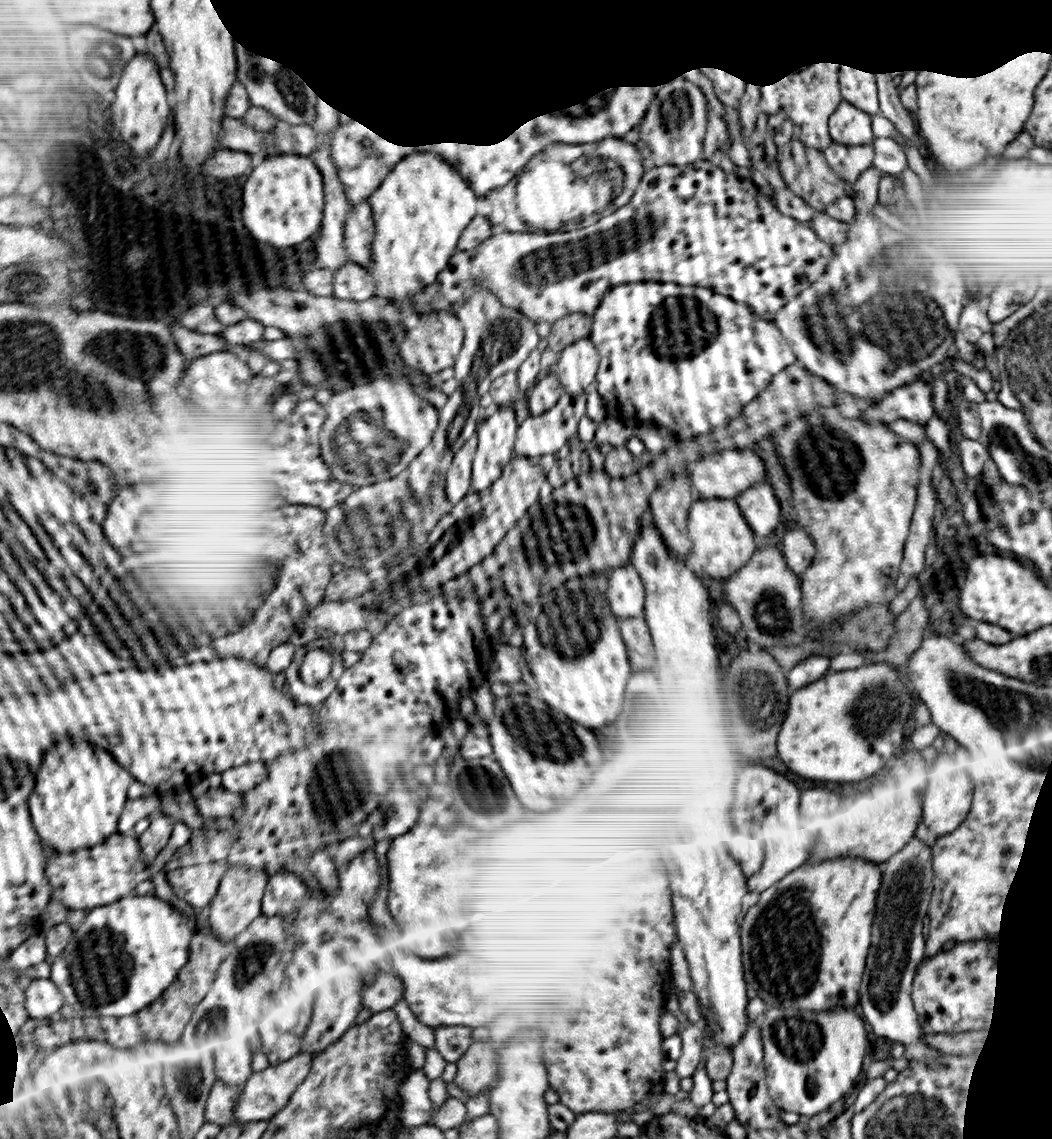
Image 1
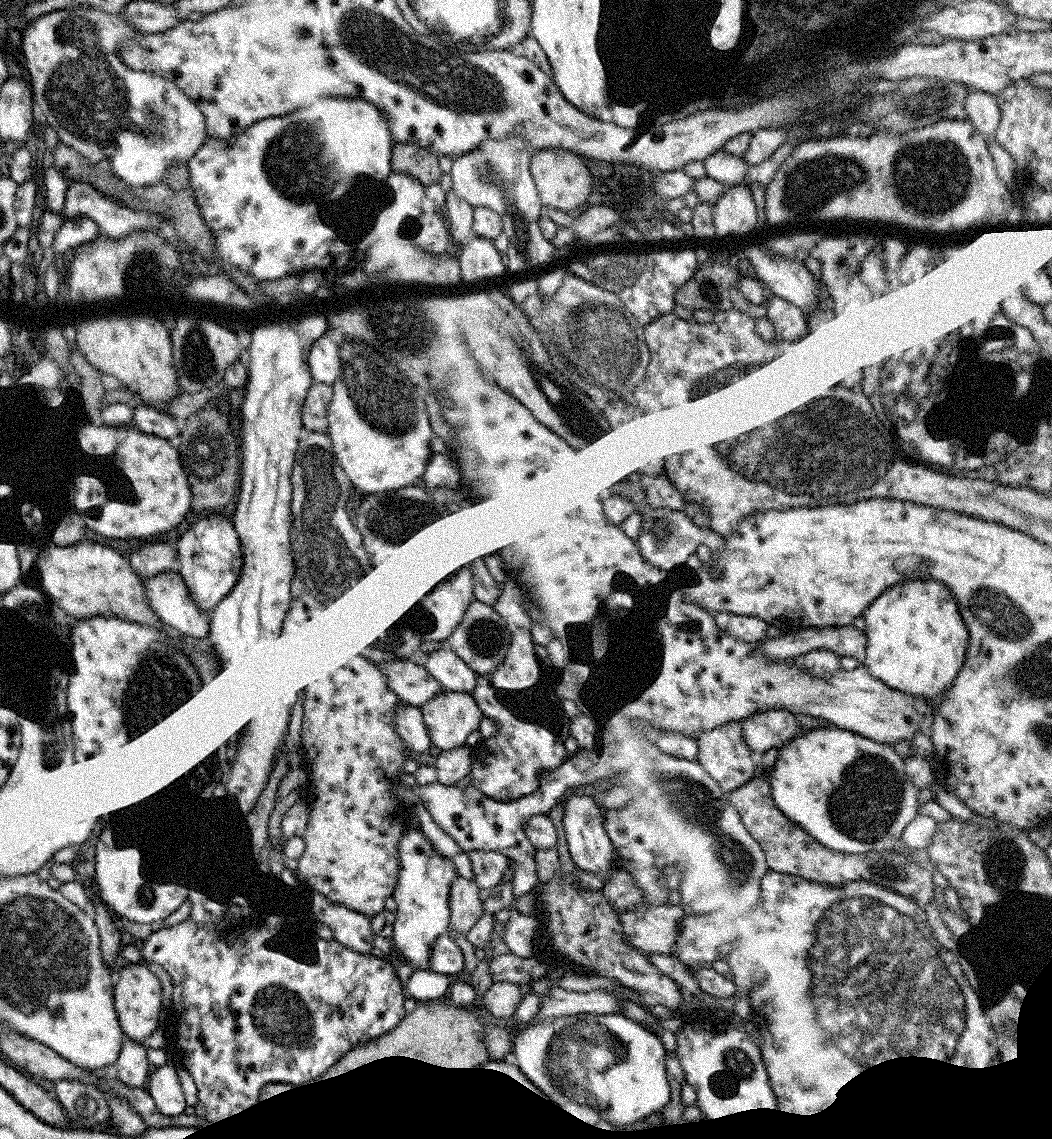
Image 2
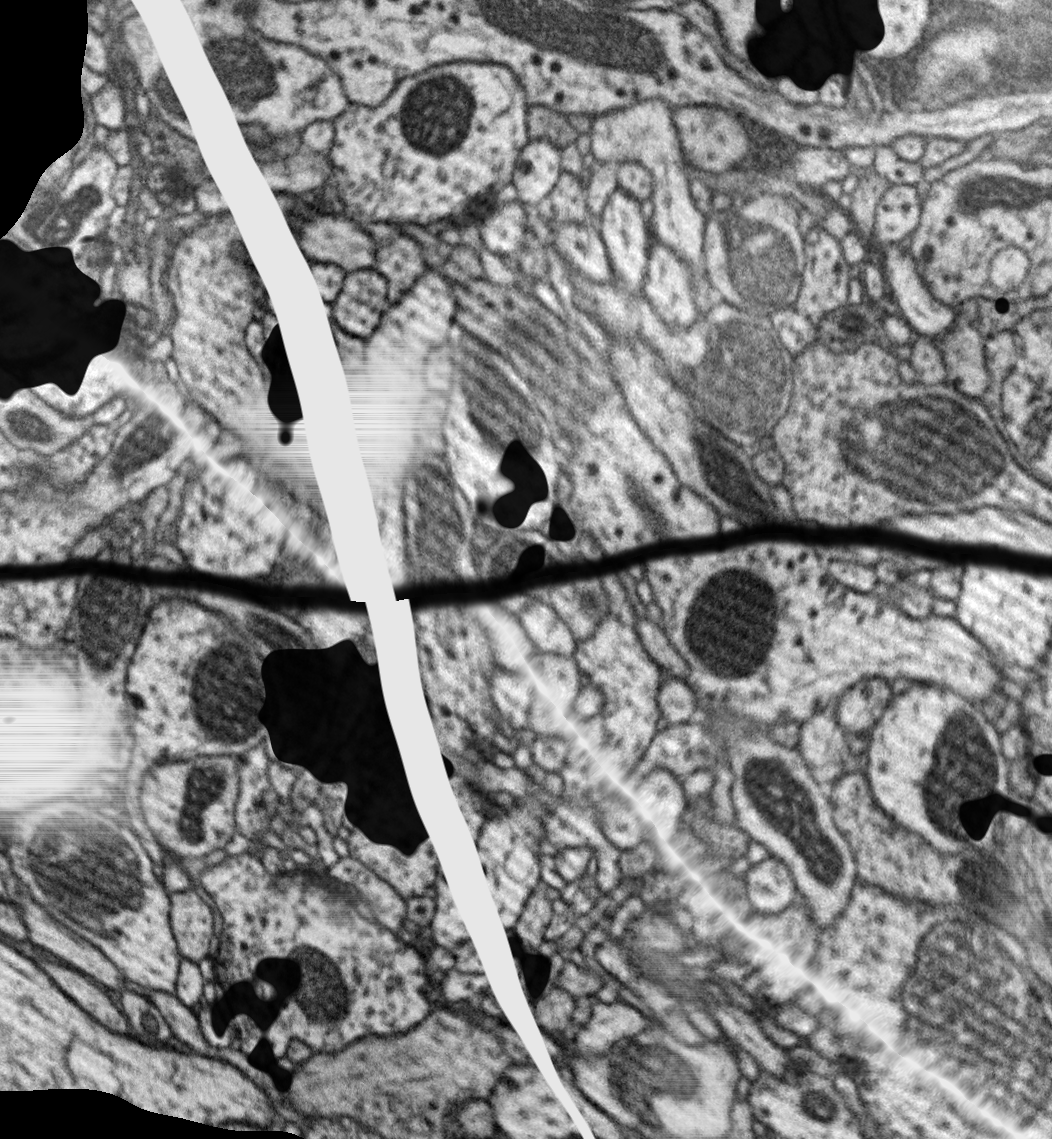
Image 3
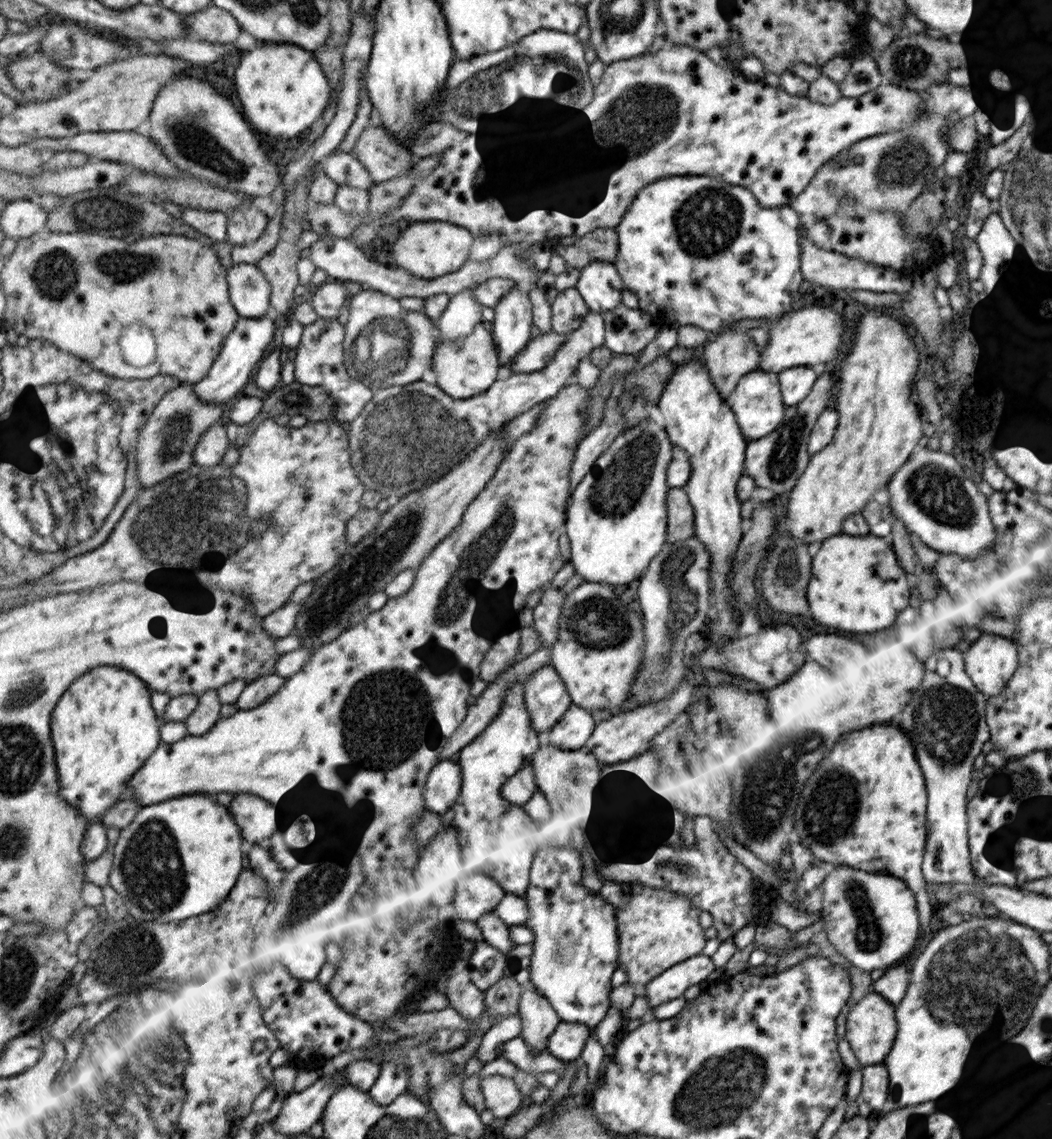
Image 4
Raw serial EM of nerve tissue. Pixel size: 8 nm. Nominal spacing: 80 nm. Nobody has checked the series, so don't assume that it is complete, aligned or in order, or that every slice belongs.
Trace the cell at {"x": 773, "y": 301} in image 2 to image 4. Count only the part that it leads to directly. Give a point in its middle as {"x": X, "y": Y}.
{"x": 210, "y": 451}

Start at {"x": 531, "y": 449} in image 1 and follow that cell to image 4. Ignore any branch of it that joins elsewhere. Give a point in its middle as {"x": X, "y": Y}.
{"x": 536, "y": 355}

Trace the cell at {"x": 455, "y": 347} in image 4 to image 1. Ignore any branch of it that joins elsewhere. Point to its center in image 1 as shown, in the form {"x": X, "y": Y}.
{"x": 458, "y": 476}

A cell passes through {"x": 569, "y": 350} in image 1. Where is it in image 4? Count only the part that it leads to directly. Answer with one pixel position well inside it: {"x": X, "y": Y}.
{"x": 599, "y": 285}

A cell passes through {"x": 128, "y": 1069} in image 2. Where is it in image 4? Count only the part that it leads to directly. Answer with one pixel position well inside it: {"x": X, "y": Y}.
{"x": 874, "y": 1079}

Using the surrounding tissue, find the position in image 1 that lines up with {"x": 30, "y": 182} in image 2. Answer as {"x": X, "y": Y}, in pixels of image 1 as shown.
{"x": 964, "y": 403}

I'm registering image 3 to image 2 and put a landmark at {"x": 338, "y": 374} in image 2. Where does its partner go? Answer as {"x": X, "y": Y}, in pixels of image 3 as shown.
{"x": 457, "y": 387}

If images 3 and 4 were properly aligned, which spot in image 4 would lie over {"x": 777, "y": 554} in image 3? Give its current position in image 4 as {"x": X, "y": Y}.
{"x": 347, "y": 659}

